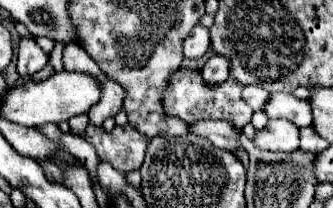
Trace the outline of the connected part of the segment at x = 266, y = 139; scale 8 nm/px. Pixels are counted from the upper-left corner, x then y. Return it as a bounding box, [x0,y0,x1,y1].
[253,118,299,152]

